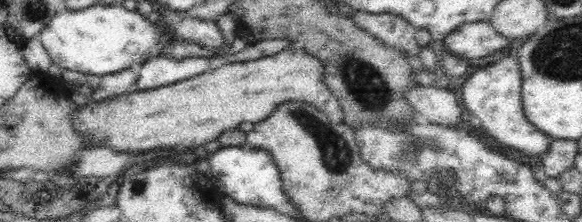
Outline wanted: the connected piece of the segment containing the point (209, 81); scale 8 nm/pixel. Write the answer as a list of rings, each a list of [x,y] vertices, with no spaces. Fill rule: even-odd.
[[[288,47],[274,55],[259,59],[230,62],[218,69],[210,69],[196,77],[177,81],[148,91],[132,91],[116,97],[106,97],[102,101],[90,100],[88,104],[76,105],[72,124],[78,132],[94,135],[94,141],[102,141],[118,152],[140,149],[149,151],[155,147],[200,147],[208,141],[218,140],[220,134],[228,129],[237,129],[240,123],[258,123],[264,121],[278,105],[286,101],[301,101],[321,111],[330,121],[344,123],[344,112],[339,99],[330,93],[325,81],[326,69],[318,58],[308,54],[304,48]]]

